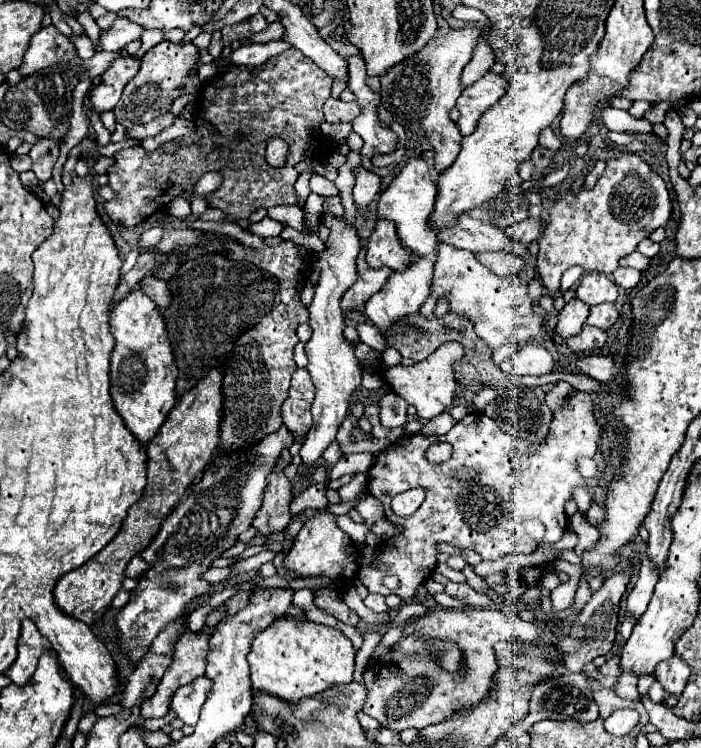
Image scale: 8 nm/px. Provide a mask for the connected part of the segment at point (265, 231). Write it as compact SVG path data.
M265 217L261 223L253 223L253 225L249 227L249 231L255 233L255 235L259 235L259 237L277 237L277 235L283 231L283 227L285 227L283 223Z

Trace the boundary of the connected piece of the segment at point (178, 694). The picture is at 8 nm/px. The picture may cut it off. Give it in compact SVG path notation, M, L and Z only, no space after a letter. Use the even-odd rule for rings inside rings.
M199 677L193 683L179 687L173 693L171 703L169 703L177 719L181 719L185 725L195 725L199 719L199 711L207 699L209 687L211 687L211 681L207 677Z

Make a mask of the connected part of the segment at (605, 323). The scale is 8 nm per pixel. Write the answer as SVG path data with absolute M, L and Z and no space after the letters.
M601 303L597 307L591 307L589 311L591 313L589 313L585 323L591 325L591 327L599 327L603 331L607 331L617 321L617 317L619 317L619 313L615 309L615 303Z

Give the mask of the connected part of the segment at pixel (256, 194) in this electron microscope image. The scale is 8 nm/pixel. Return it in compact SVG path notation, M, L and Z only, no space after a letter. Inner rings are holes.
M287 49L285 53L279 53L271 59L267 59L259 67L243 67L243 65L229 65L221 73L217 73L213 79L203 81L197 93L197 105L195 105L195 131L179 137L179 147L175 153L163 151L163 147L155 149L153 153L147 153L141 145L123 149L113 155L115 163L107 169L109 175L109 187L115 191L115 197L105 203L105 213L113 223L119 223L123 227L135 227L143 223L147 217L151 217L157 211L165 211L169 201L175 197L183 197L187 201L193 199L195 193L195 183L199 177L203 177L209 171L217 171L223 177L223 183L217 191L209 193L205 197L209 207L221 209L225 213L225 221L237 223L241 219L249 219L251 213L259 207L273 207L273 205L297 205L303 209L303 205L297 199L295 193L295 181L299 173L295 171L295 165L303 161L307 155L313 137L311 129L319 127L325 121L323 115L323 103L329 99L331 93L331 79L325 75L321 67L317 67L309 57L305 57L297 49ZM199 121L207 121L213 125L213 131L199 125ZM235 133L243 133L241 139L235 139ZM271 137L283 137L291 153L287 157L287 165L283 169L273 169L265 161L265 145Z

